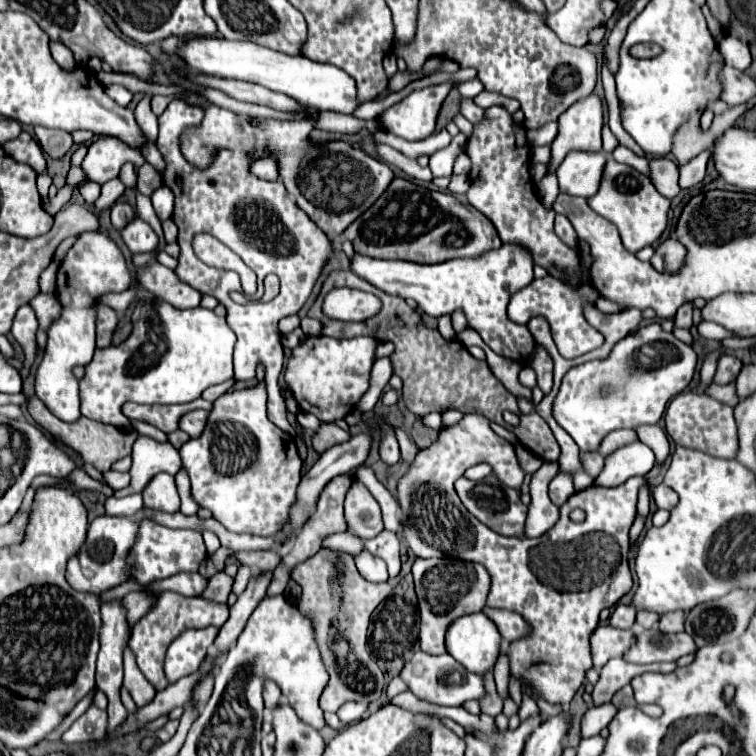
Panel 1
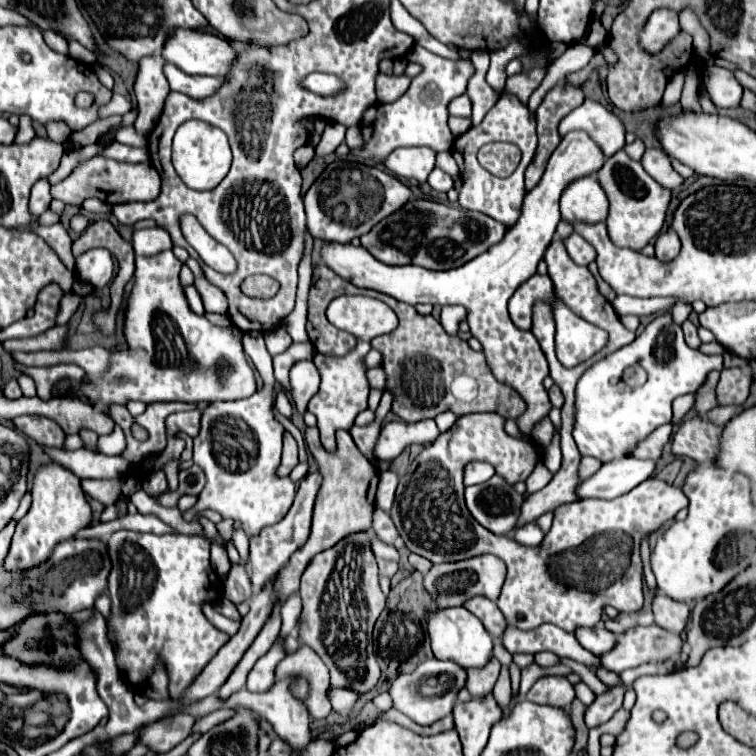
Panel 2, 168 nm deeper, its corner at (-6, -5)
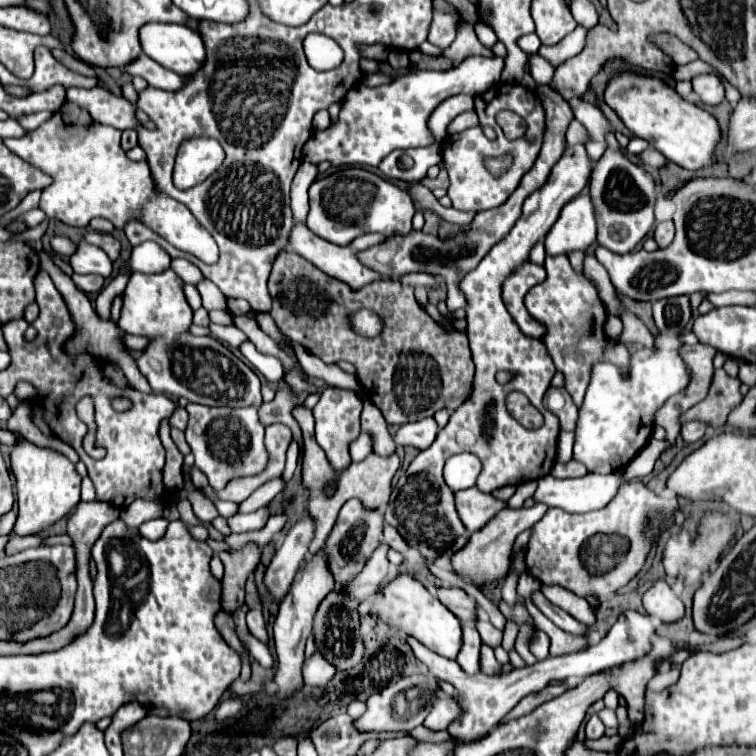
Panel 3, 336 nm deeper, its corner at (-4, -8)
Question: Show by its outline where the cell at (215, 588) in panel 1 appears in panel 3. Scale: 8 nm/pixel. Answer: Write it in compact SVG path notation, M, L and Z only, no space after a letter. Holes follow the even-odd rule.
M221 551L219 559L224 566L221 581L221 605L227 613L235 613L245 603L245 581L259 563L259 551Z

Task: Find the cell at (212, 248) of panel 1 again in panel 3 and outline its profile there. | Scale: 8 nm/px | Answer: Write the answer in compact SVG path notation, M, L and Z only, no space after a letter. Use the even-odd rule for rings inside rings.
M63 105L47 123L25 137L3 139L13 153L53 177L51 187L43 189L39 201L49 219L59 219L71 227L87 227L93 217L105 217L121 229L129 219L139 217L177 249L195 255L203 263L217 263L219 249L209 231L193 219L183 203L155 193L149 165L127 159L119 141L119 129L95 123L87 111L75 105Z

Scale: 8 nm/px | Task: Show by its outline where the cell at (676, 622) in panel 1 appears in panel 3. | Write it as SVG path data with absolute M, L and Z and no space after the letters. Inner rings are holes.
M657 581L645 595L643 595L645 611L661 625L677 623L685 615L683 601L671 591L665 581Z

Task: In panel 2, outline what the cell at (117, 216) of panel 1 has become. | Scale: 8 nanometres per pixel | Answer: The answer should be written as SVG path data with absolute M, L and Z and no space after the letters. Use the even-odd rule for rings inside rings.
M145 228L145 230L135 230L133 232L133 250L139 256L149 256L155 252L171 250L171 238L163 228Z

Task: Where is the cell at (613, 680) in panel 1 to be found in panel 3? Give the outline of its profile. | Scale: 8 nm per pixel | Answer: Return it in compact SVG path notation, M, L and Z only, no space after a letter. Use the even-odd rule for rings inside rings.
M591 715L591 719L587 721L587 739L599 739L605 733L605 725L597 715Z

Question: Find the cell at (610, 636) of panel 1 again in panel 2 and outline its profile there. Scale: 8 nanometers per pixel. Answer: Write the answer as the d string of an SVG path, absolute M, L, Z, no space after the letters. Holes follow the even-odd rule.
M597 624L595 628L575 628L575 638L585 650L593 652L595 656L615 646L615 634L609 632L603 624Z

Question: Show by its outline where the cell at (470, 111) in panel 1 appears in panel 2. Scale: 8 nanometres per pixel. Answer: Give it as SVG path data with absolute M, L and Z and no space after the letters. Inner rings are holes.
M463 94L463 96L455 98L455 100L451 100L447 110L449 110L451 116L465 116L465 118L469 118L471 116L471 100L469 100L469 96Z

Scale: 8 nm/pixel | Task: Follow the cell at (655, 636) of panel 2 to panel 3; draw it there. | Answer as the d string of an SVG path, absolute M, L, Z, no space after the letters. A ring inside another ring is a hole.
M625 611L617 619L617 623L611 627L611 631L605 635L605 639L601 639L597 645L587 645L581 651L575 651L569 655L549 657L549 659L537 661L535 665L525 667L525 669L507 671L505 675L485 675L485 673L467 675L457 665L457 661L445 659L445 657L429 651L423 643L419 643L411 635L403 635L403 637L405 637L407 645L413 649L415 657L419 661L423 661L429 667L429 671L433 671L433 675L437 679L447 681L457 689L457 703L461 705L461 715L447 727L447 731L449 731L449 735L453 735L465 743L471 743L471 741L483 739L525 695L541 691L551 681L565 681L565 679L572 678L572 688L575 688L589 675L597 675L597 673L607 671L607 669L617 669L623 663L629 663L629 661L635 661L635 659L649 655L653 649L653 645L651 645L653 635L655 635L655 627L653 627L649 615L641 615L637 611Z

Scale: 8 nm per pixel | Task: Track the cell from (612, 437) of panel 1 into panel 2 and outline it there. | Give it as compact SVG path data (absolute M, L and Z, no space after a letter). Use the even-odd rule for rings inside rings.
M665 424L665 426L659 426L649 438L647 442L643 440L635 450L633 454L637 458L651 458L651 460L657 460L663 452L663 446L669 442L671 438L671 424Z

